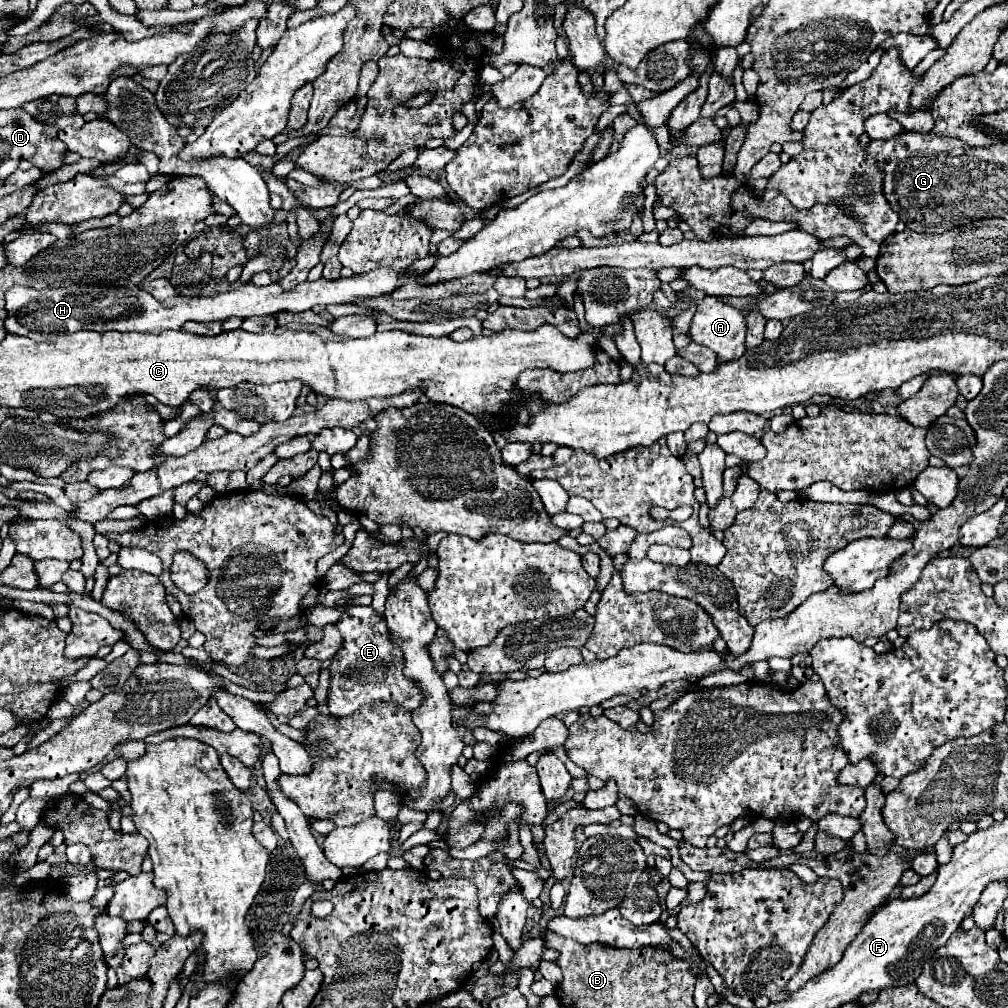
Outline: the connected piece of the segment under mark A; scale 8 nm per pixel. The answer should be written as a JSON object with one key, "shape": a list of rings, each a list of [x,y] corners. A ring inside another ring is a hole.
{"shape":[[[704,296],[698,304],[698,310],[690,324],[690,336],[696,344],[708,346],[712,352],[716,352],[718,362],[730,362],[734,358],[740,358],[746,352],[744,338],[746,338],[746,318],[742,310],[722,302],[718,296]]]}

